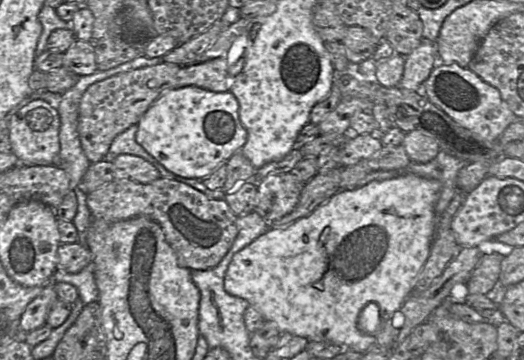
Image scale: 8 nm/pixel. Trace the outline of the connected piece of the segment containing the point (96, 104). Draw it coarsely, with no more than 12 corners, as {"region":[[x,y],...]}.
{"region":[[250,19],[227,25],[188,64],[161,62],[90,85],[79,137],[89,161],[165,91],[229,91],[228,51]]}

